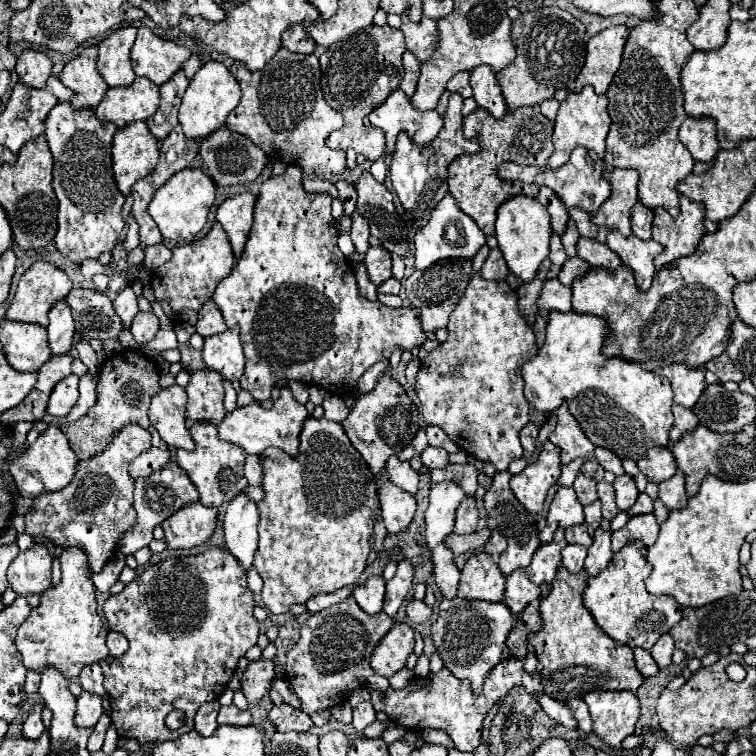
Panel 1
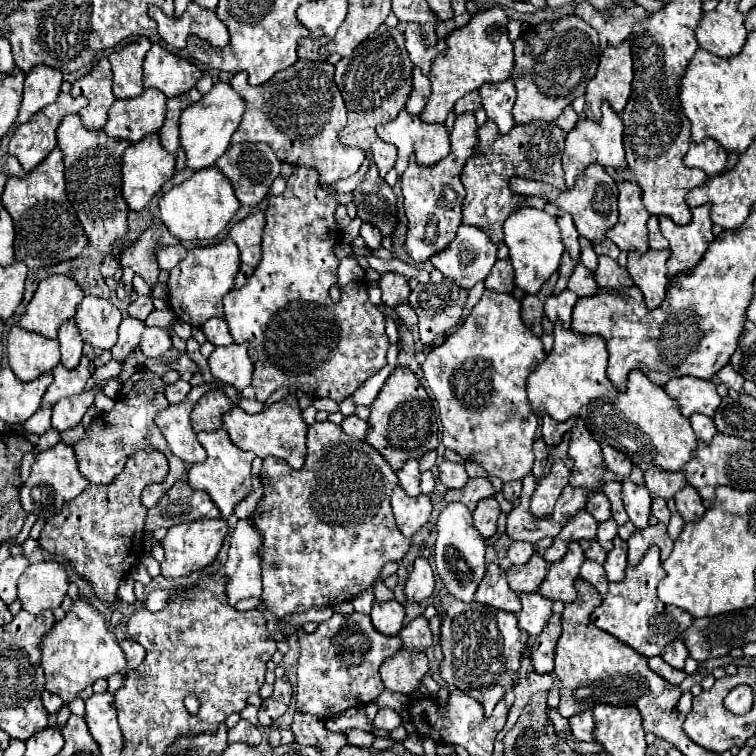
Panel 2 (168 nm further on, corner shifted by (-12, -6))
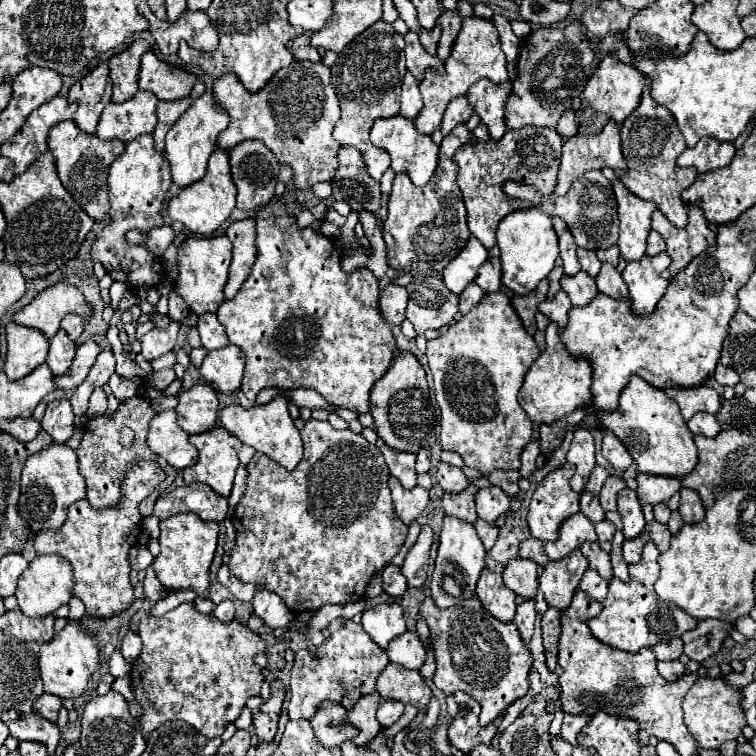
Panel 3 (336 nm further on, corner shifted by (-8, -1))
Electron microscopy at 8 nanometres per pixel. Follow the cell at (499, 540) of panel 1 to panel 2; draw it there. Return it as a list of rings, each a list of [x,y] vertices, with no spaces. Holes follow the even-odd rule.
[[[512,542],[510,550],[508,550],[508,560],[510,560],[510,564],[526,564],[534,552],[536,550],[530,542]]]

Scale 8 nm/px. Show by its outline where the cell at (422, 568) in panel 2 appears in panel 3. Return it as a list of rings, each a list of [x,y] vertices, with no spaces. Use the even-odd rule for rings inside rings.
[[[422,527],[418,541],[408,551],[402,575],[408,579],[408,587],[422,587],[428,575],[428,563],[430,563],[430,547],[434,543],[434,531],[430,527]]]

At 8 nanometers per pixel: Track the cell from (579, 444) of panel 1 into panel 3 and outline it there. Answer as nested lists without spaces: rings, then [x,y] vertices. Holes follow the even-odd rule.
[[[582,427],[576,429],[576,431],[574,431],[572,445],[570,445],[570,451],[568,451],[568,455],[566,455],[566,459],[576,465],[576,473],[574,473],[574,477],[570,479],[570,487],[572,487],[576,493],[582,491],[584,483],[588,481],[590,471],[592,471],[594,465],[596,465],[596,461],[594,461],[594,451],[596,451],[596,449],[594,449],[594,439],[592,439],[590,431],[588,431],[588,429],[582,429]]]

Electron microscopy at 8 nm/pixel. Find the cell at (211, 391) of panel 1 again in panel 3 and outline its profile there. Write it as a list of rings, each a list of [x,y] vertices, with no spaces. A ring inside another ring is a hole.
[[[194,385],[182,391],[178,401],[178,423],[188,433],[204,433],[216,427],[218,417],[218,393],[210,385]]]

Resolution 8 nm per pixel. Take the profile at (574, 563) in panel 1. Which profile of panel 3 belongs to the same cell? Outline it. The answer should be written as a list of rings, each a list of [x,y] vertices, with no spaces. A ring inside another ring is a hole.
[[[592,567],[586,569],[584,577],[582,577],[582,583],[580,583],[580,589],[586,591],[590,597],[594,597],[596,601],[602,601],[606,597],[606,591],[608,591],[608,581]]]

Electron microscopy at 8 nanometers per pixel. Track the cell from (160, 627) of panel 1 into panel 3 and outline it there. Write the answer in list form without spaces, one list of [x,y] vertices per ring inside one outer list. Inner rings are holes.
[[[182,603],[176,609],[164,613],[162,617],[146,615],[140,619],[138,635],[144,643],[140,657],[132,663],[132,693],[136,703],[142,709],[142,715],[136,717],[142,729],[144,739],[164,723],[184,719],[194,729],[208,737],[220,737],[226,723],[234,723],[240,715],[242,707],[246,705],[248,697],[260,695],[262,685],[262,669],[254,663],[258,653],[266,653],[268,645],[264,639],[252,631],[248,625],[240,623],[238,619],[230,623],[222,623],[214,615],[200,613],[194,603]]]

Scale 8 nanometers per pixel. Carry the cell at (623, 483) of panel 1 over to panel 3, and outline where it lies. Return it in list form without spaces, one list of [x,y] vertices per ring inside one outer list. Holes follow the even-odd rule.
[[[626,487],[618,493],[618,513],[620,513],[622,523],[624,523],[624,531],[622,531],[624,537],[626,539],[638,537],[638,533],[644,529],[646,521],[644,521],[642,505],[640,505],[634,489]]]

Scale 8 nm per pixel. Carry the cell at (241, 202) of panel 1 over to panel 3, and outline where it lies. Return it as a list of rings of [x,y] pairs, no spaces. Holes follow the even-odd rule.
[[[250,217],[250,219],[234,221],[226,229],[226,237],[234,245],[230,275],[228,275],[228,283],[224,287],[224,297],[228,299],[228,297],[234,297],[234,293],[242,287],[242,283],[250,275],[250,267],[256,259],[256,245],[254,245],[254,241],[256,241],[256,219]]]

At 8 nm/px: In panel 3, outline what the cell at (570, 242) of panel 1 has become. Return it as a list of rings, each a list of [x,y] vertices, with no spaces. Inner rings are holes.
[[[578,249],[578,261],[582,265],[582,269],[590,275],[590,277],[596,277],[598,271],[600,271],[600,261],[596,257],[594,251],[588,251],[588,249]]]

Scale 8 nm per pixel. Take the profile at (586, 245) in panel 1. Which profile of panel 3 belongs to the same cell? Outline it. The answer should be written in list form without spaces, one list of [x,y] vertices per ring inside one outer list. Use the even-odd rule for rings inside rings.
[[[602,263],[602,269],[596,275],[596,285],[598,285],[600,293],[606,293],[616,299],[628,295],[628,285],[624,283],[622,275],[618,273],[618,269],[614,265],[608,265],[608,263]]]

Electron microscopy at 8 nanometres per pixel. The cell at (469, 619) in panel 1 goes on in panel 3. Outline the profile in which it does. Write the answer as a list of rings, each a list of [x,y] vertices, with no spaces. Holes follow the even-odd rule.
[[[428,597],[420,605],[420,613],[432,631],[436,653],[434,685],[446,695],[456,691],[472,695],[482,705],[480,725],[488,725],[502,715],[510,703],[526,695],[532,657],[514,623],[498,621],[482,607],[478,597],[470,597],[462,601],[462,605],[448,609],[436,607],[434,599]]]

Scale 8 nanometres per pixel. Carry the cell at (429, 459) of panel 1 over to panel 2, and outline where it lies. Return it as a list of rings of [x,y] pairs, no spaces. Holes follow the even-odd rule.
[[[442,460],[438,464],[438,472],[440,472],[440,482],[450,488],[450,490],[460,490],[466,486],[468,482],[468,474],[464,470],[462,464],[456,464],[456,462],[446,462]]]

